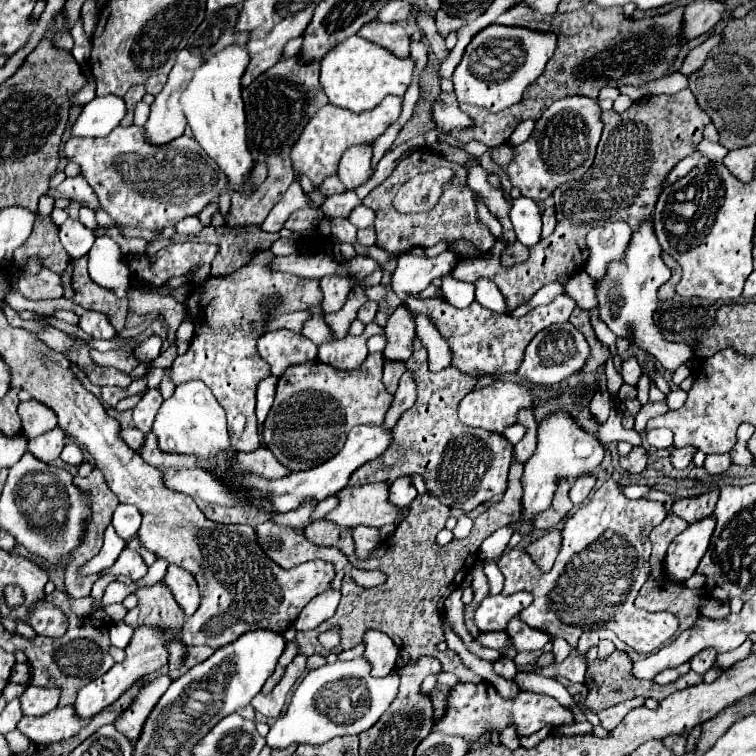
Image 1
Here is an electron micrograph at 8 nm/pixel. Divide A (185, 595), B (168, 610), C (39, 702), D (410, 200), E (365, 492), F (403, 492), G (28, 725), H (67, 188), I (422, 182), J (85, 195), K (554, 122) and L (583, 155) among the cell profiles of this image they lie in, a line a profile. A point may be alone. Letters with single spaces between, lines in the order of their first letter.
A
B
C
D I
E
F
G
H J
K L

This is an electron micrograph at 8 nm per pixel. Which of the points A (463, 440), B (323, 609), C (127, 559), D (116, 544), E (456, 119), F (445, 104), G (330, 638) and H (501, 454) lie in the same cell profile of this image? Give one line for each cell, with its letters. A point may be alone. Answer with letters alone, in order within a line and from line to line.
A H
B
C
D
E F
G

